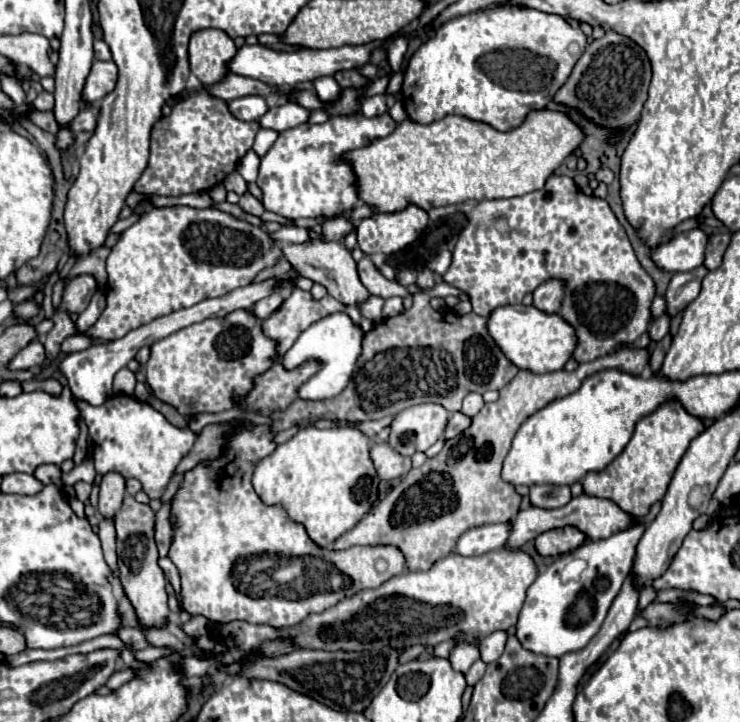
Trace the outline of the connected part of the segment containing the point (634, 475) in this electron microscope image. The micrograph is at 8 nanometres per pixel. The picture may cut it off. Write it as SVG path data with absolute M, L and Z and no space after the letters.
M678 399L664 401L656 411L636 423L634 435L624 451L602 471L588 473L582 481L584 493L614 501L622 511L644 517L656 501L662 501L690 441L704 431L700 417L690 415Z

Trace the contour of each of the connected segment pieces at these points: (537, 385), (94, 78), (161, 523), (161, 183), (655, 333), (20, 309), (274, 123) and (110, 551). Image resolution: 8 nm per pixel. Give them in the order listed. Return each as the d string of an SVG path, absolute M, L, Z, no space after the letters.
M620 347L614 353L608 353L600 359L588 361L588 363L580 363L572 373L566 371L552 371L552 373L544 373L544 375L534 375L530 371L518 371L516 377L500 389L500 399L494 403L486 403L482 407L482 411L474 417L472 425L458 437L448 439L444 449L432 457L426 459L426 463L418 469L412 469L372 511L370 515L366 515L354 529L350 529L348 533L340 535L334 541L334 549L346 549L346 547L354 547L354 545L374 545L374 543L394 543L396 547L402 549L402 553L406 555L406 569L408 571L428 571L438 559L444 559L456 545L458 537L472 529L472 527L480 527L486 523L504 523L510 521L512 517L516 517L516 513L520 511L520 495L514 491L514 487L510 487L510 483L502 483L500 471L502 471L502 459L506 457L506 451L510 451L510 439L514 439L514 431L518 431L518 427L534 413L540 411L542 407L546 407L550 401L554 399L562 399L570 393L574 393L582 381L602 369L618 369L622 373L630 373L630 375L642 375L642 371L648 365L648 349L642 347Z
M94 61L82 91L82 99L88 103L100 103L110 91L114 91L116 81L118 67L114 61Z
M164 505L156 513L156 545L158 545L160 557L168 555L168 549L172 545L172 535L174 535L170 519L168 519L168 511L170 511L170 505Z
M202 85L188 91L168 117L162 117L150 137L150 161L140 175L134 191L144 195L188 195L208 191L230 175L238 161L252 149L260 125L236 119L224 99L212 97Z
M664 313L664 315L660 315L660 317L652 323L652 327L650 327L650 337L652 337L654 341L660 341L668 331L670 331L670 315Z
M25 301L14 306L12 317L20 317L25 321L28 321L29 319L37 315L39 311L39 306L36 305L34 302Z
M286 103L280 107L272 107L266 111L266 115L262 115L262 119L258 119L258 123L266 129L274 129L274 131L286 131L292 127L298 127L302 123L306 123L310 117L310 111L298 103Z
M100 521L100 541L102 541L102 549L104 549L104 559L108 563L108 567L112 569L112 575L118 577L118 565L116 565L116 533L114 533L114 523L106 523Z

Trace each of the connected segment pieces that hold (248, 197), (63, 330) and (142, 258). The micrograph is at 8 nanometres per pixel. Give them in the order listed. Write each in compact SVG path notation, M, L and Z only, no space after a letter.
M244 193L244 195L240 197L238 205L240 205L246 213L252 213L252 215L256 215L256 217L260 217L260 215L264 213L264 205L262 205L262 201L260 201L258 197L254 197L252 193Z
M62 309L56 311L54 317L52 317L52 321L54 321L54 327L50 329L50 333L48 333L46 339L44 339L46 357L48 357L50 361L56 359L56 353L60 353L60 343L62 343L66 337L70 337L70 335L80 335L80 331L76 329L74 321L68 317L66 311L62 311Z
M162 207L146 211L138 223L126 229L120 241L112 247L106 261L108 285L106 285L106 311L100 315L86 333L86 337L112 341L122 335L138 329L144 323L150 323L162 315L174 313L178 309L192 307L210 297L222 297L230 291L244 287L256 279L256 275L276 265L282 259L282 247L270 237L262 227L250 225L242 219L236 219L218 209L192 209L192 207Z

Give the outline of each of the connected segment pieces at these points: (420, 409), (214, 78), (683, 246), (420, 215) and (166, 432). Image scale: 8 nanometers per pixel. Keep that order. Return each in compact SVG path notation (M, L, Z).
M438 403L408 407L406 411L400 411L392 421L390 445L402 455L426 451L444 435L448 417L450 413Z
M220 29L196 31L190 39L190 71L202 85L220 83L230 73L228 63L234 55L234 41Z
M702 229L674 235L670 243L652 249L652 259L666 271L692 271L704 263L708 235Z
M408 205L394 213L374 213L356 227L358 247L366 253L396 253L418 239L428 225L428 213L418 205Z
M112 395L98 407L82 399L74 399L74 403L88 425L92 441L99 441L93 450L97 474L104 475L116 471L124 479L134 477L142 483L142 489L150 499L162 497L178 463L192 449L196 435L190 429L174 427L152 405L142 403L130 395Z

